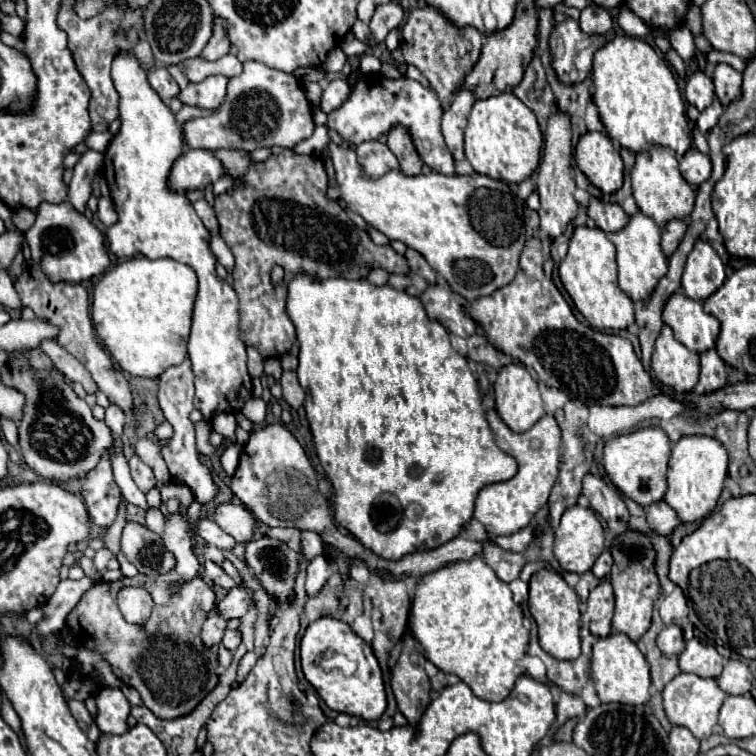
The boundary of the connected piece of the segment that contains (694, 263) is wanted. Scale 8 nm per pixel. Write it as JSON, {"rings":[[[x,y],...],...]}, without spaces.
{"rings":[[[698,239],[692,253],[688,255],[682,291],[694,301],[704,301],[710,297],[726,279],[725,265],[708,241]]]}

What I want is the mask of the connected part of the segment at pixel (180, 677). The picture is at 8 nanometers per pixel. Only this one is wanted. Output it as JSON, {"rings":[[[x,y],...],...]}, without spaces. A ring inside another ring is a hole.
{"rings":[[[138,573],[136,577],[124,577],[116,583],[100,581],[94,585],[94,589],[86,591],[80,603],[70,611],[66,625],[76,645],[94,645],[94,649],[110,661],[116,677],[134,687],[156,717],[174,719],[190,713],[190,709],[194,709],[194,705],[198,705],[198,701],[202,701],[202,697],[218,683],[216,653],[206,649],[200,639],[202,623],[214,605],[214,591],[202,577],[194,577],[194,581],[182,585],[180,591],[170,597],[170,583],[166,579],[150,579]],[[128,585],[140,585],[152,595],[152,617],[142,627],[146,635],[138,635],[138,625],[126,623],[118,609],[116,595]]]}

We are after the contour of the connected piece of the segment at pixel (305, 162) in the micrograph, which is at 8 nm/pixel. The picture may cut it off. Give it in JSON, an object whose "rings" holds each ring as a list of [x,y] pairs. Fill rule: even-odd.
{"rings":[[[284,149],[280,155],[272,155],[262,163],[254,163],[254,167],[248,169],[244,175],[244,187],[234,189],[232,193],[224,193],[216,197],[216,217],[220,223],[220,235],[230,247],[232,255],[236,257],[236,267],[232,271],[234,277],[234,291],[240,299],[240,333],[242,341],[246,345],[252,345],[264,359],[268,357],[280,357],[290,351],[290,347],[296,343],[296,331],[294,325],[284,313],[286,297],[288,297],[288,283],[304,273],[318,279],[330,279],[330,277],[344,277],[344,279],[364,279],[374,267],[382,267],[388,273],[398,275],[410,275],[406,257],[396,253],[390,245],[374,245],[368,237],[368,233],[360,227],[356,227],[348,215],[340,209],[340,205],[332,199],[328,199],[328,175],[324,169],[324,163],[318,155],[296,155],[288,149]],[[274,265],[282,265],[286,275],[284,283],[280,287],[274,287],[270,283],[270,269]]]}

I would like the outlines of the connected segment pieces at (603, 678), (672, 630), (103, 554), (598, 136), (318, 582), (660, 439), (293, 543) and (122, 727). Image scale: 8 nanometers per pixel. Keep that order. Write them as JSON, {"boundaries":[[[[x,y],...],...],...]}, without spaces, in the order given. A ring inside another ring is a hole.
{"boundaries":[[[[610,633],[592,649],[592,671],[590,677],[594,681],[598,699],[602,703],[622,703],[622,705],[642,705],[650,701],[650,665],[644,655],[624,633]]],[[[668,625],[668,627],[664,627],[664,629],[660,631],[656,643],[658,643],[658,649],[660,649],[664,655],[668,655],[668,653],[680,655],[682,649],[684,649],[682,629],[680,629],[678,625]]],[[[108,549],[96,551],[96,555],[94,555],[94,565],[96,565],[96,569],[98,569],[100,573],[104,573],[104,571],[106,571],[106,563],[108,563],[112,557],[114,557],[114,555],[112,555]]],[[[584,133],[574,153],[578,169],[602,193],[616,193],[622,187],[624,165],[618,149],[606,133]]],[[[328,555],[314,557],[306,569],[306,593],[308,593],[308,597],[318,595],[332,573],[334,573],[334,569],[332,569],[332,561],[328,559]]],[[[644,427],[628,435],[612,437],[604,445],[602,465],[614,485],[632,501],[646,507],[660,501],[666,493],[666,469],[670,459],[670,439],[660,427]]],[[[270,527],[268,535],[272,535],[274,539],[284,541],[290,549],[294,549],[296,553],[302,553],[302,545],[300,545],[300,537],[298,537],[298,529],[282,529],[282,527]]],[[[104,687],[98,691],[98,695],[94,699],[96,699],[96,707],[98,707],[96,725],[98,725],[100,733],[122,735],[130,729],[128,727],[130,703],[120,689]]]]}

